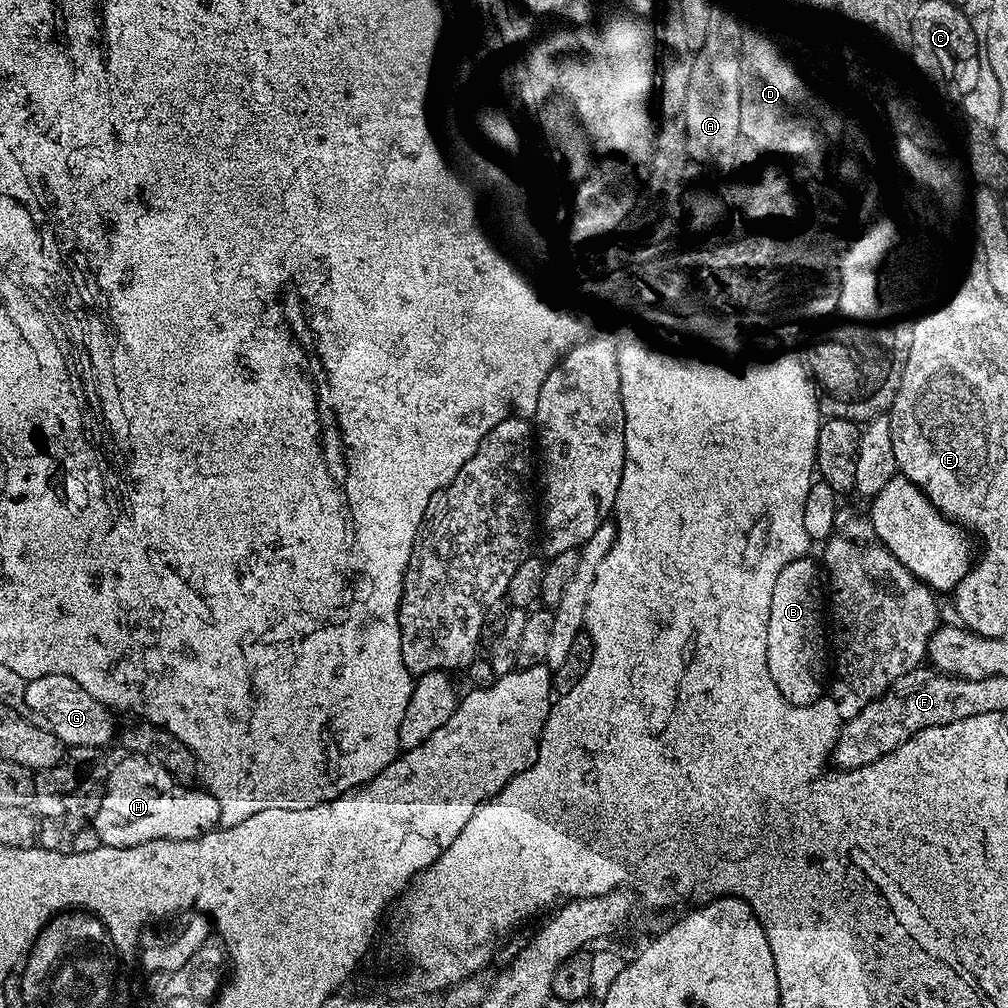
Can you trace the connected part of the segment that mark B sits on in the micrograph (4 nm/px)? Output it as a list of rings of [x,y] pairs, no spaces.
[[[812,558],[803,560],[795,560],[786,566],[786,570],[782,570],[782,574],[778,574],[778,582],[774,582],[774,598],[770,598],[770,622],[768,623],[768,641],[766,642],[766,662],[770,670],[770,678],[774,678],[774,686],[778,688],[780,694],[788,700],[789,704],[797,706],[807,706],[815,704],[821,699],[820,683],[824,680],[824,620],[826,624],[826,612],[820,609],[820,584],[822,588],[822,580],[816,577],[816,568],[818,572],[818,564],[812,561]]]

